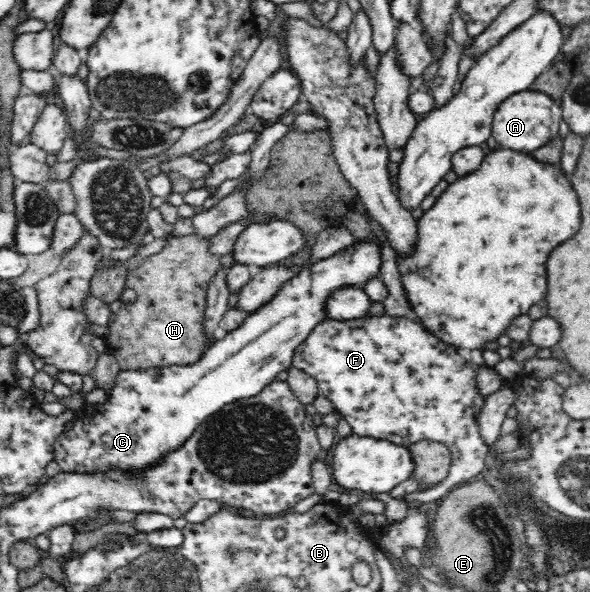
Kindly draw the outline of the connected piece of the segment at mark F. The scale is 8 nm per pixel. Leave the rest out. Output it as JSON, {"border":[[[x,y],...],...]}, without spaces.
{"border":[[[392,315],[382,316],[370,316],[367,318],[360,318],[354,320],[340,321],[336,319],[326,319],[322,324],[319,324],[310,332],[305,342],[295,351],[291,367],[294,369],[308,374],[312,379],[316,380],[317,386],[320,390],[320,394],[328,398],[328,401],[332,403],[334,410],[341,414],[347,423],[350,425],[353,434],[361,436],[362,438],[376,438],[380,440],[386,440],[393,442],[398,446],[407,447],[415,442],[428,439],[429,441],[438,441],[448,447],[451,454],[451,465],[449,466],[448,477],[434,488],[428,490],[424,488],[414,494],[408,494],[404,496],[404,499],[408,501],[416,501],[418,505],[420,502],[432,502],[432,500],[438,500],[442,496],[446,496],[450,490],[456,488],[460,483],[476,477],[485,466],[490,464],[489,458],[491,457],[491,448],[482,442],[480,435],[477,431],[478,414],[480,414],[480,408],[484,404],[483,396],[480,396],[478,389],[476,388],[477,373],[472,369],[472,364],[469,364],[469,360],[466,354],[463,352],[454,351],[452,346],[447,346],[444,342],[440,341],[436,335],[430,334],[429,331],[422,325],[410,320],[409,318],[397,317]]]}

